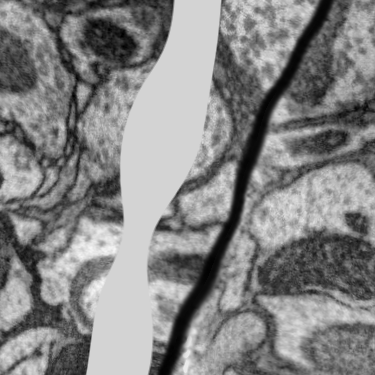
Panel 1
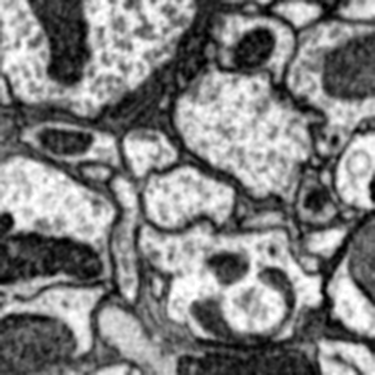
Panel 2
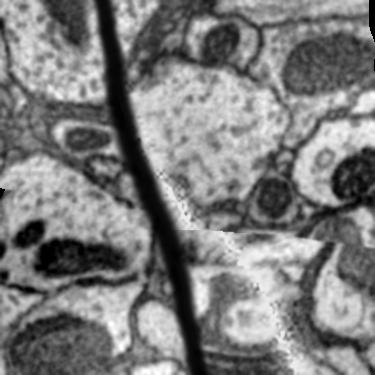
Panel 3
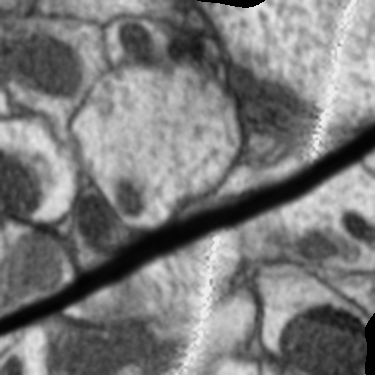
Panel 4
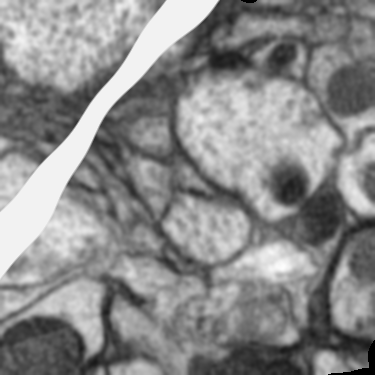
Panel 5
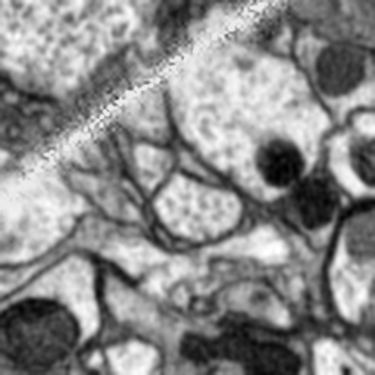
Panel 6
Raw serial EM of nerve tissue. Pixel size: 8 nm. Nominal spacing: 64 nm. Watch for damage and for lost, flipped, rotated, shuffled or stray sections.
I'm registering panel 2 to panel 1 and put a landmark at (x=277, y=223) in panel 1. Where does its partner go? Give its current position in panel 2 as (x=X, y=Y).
(x=95, y=219)

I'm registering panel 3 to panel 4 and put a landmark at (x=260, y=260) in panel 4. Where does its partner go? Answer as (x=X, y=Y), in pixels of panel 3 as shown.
(x=131, y=267)

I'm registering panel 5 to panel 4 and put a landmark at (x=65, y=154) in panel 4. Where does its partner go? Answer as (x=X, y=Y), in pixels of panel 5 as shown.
(x=349, y=162)

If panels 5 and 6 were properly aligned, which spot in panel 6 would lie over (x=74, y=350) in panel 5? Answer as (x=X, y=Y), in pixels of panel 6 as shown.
(x=69, y=333)

